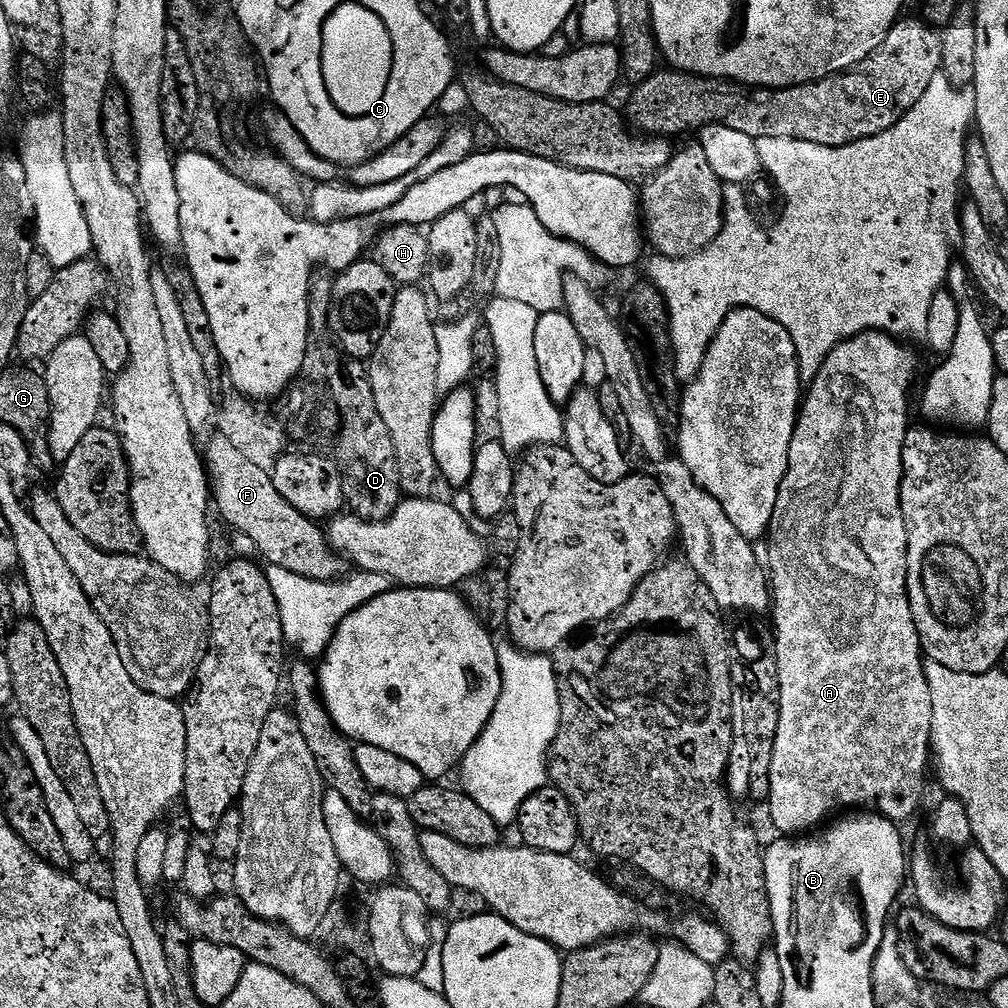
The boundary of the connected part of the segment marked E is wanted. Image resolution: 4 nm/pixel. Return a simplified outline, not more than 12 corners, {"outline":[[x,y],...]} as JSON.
{"outline":[[901,18],[847,72],[791,88],[657,70],[626,120],[837,148],[894,127],[941,75]]}

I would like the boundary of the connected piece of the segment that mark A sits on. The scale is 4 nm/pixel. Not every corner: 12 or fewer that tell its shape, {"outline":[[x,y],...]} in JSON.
{"outline":[[843,340],[766,533],[780,834],[903,822],[932,703],[916,356]]}

